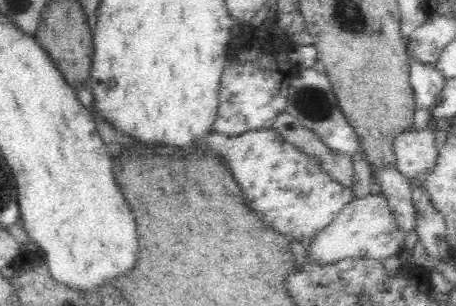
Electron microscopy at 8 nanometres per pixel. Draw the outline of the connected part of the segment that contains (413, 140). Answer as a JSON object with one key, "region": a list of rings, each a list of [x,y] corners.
{"region":[[[430,127],[400,132],[393,139],[398,171],[406,178],[423,179],[436,165],[440,147]]]}

